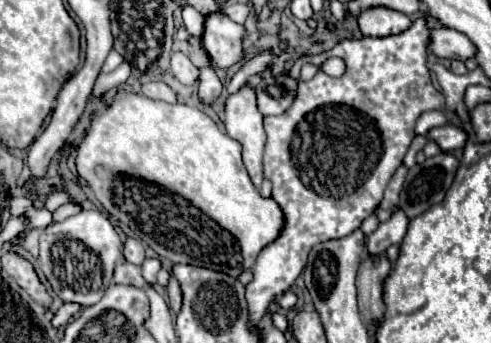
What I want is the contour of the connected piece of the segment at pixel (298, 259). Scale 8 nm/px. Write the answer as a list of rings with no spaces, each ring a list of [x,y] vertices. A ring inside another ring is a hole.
[[[425,16],[417,18],[411,28],[403,34],[387,36],[387,38],[359,38],[359,40],[343,40],[333,50],[323,52],[319,56],[301,56],[289,70],[289,76],[299,80],[299,70],[303,64],[317,66],[317,74],[311,80],[299,80],[295,102],[279,116],[265,116],[265,156],[263,156],[263,170],[265,178],[273,184],[273,200],[283,210],[285,226],[271,242],[259,252],[259,258],[253,266],[253,282],[247,284],[247,302],[249,302],[249,316],[251,322],[257,324],[271,300],[275,296],[287,292],[297,276],[303,272],[307,264],[307,254],[311,246],[343,238],[357,230],[361,222],[371,216],[381,198],[387,182],[401,166],[405,152],[409,150],[411,140],[415,138],[415,122],[427,110],[445,110],[445,96],[433,88],[431,72],[427,66],[429,58],[429,42],[431,42],[431,28]],[[327,58],[343,58],[347,70],[341,78],[331,78],[321,70],[321,64]]]

